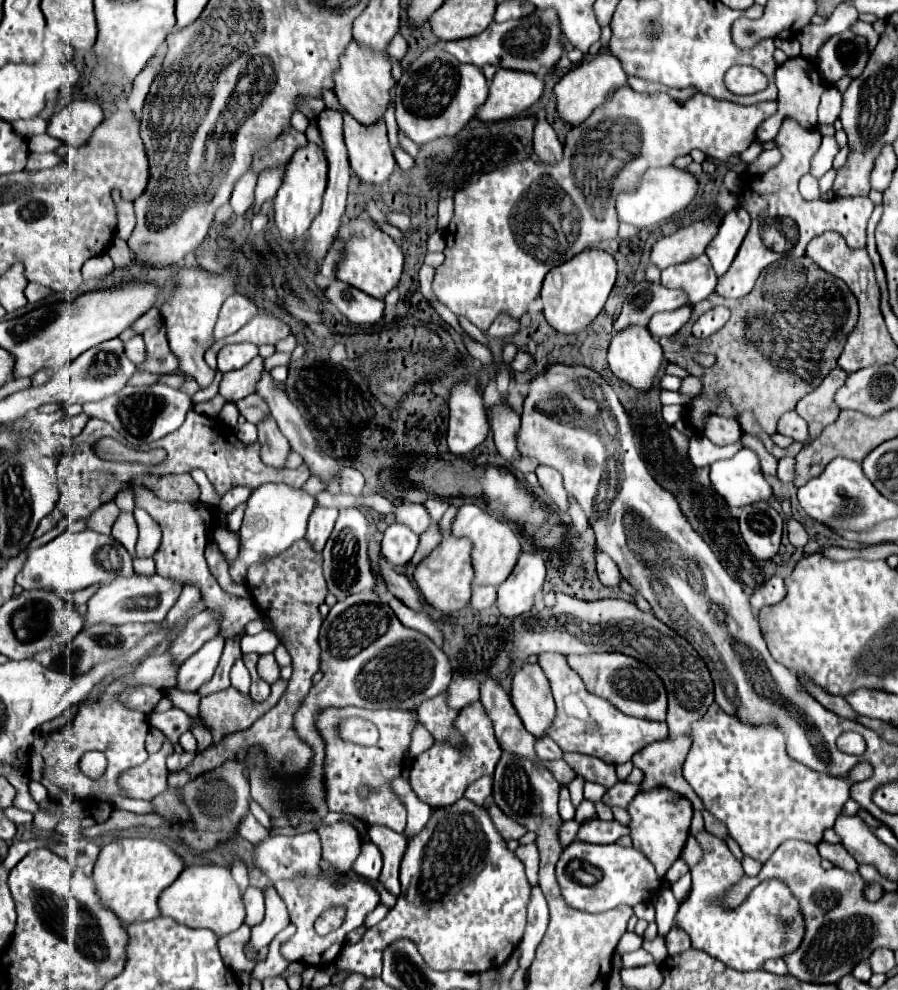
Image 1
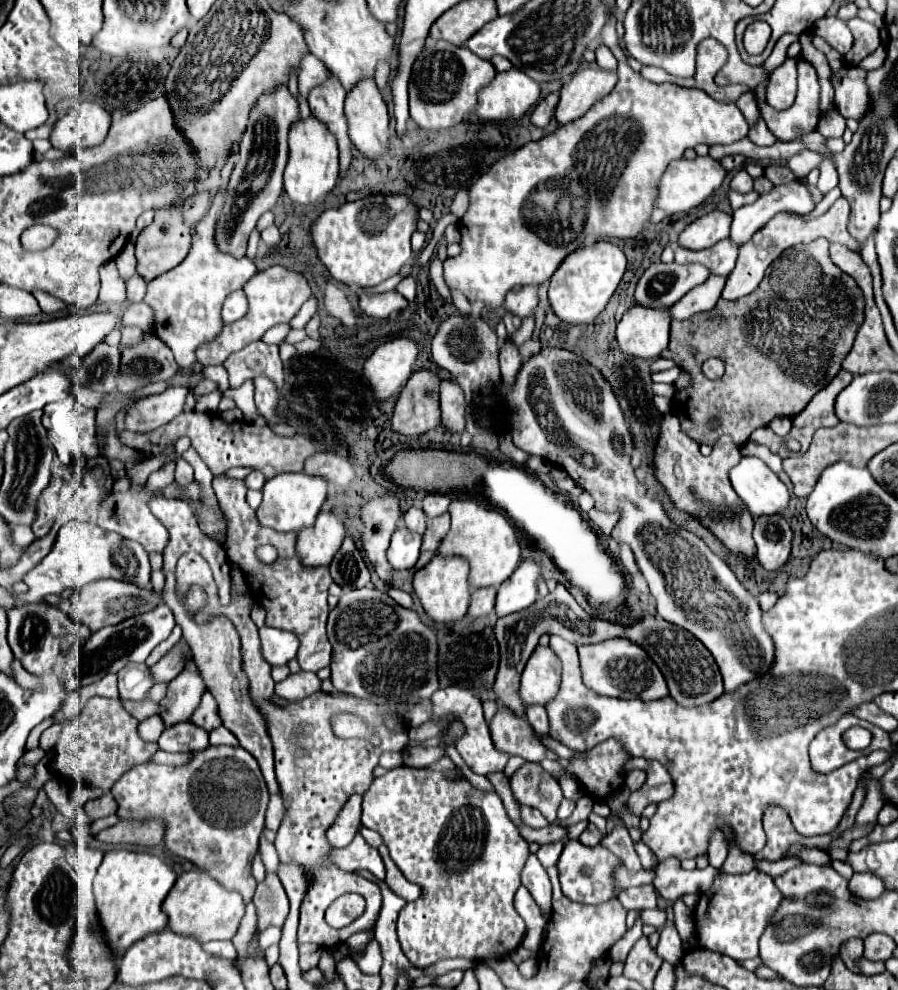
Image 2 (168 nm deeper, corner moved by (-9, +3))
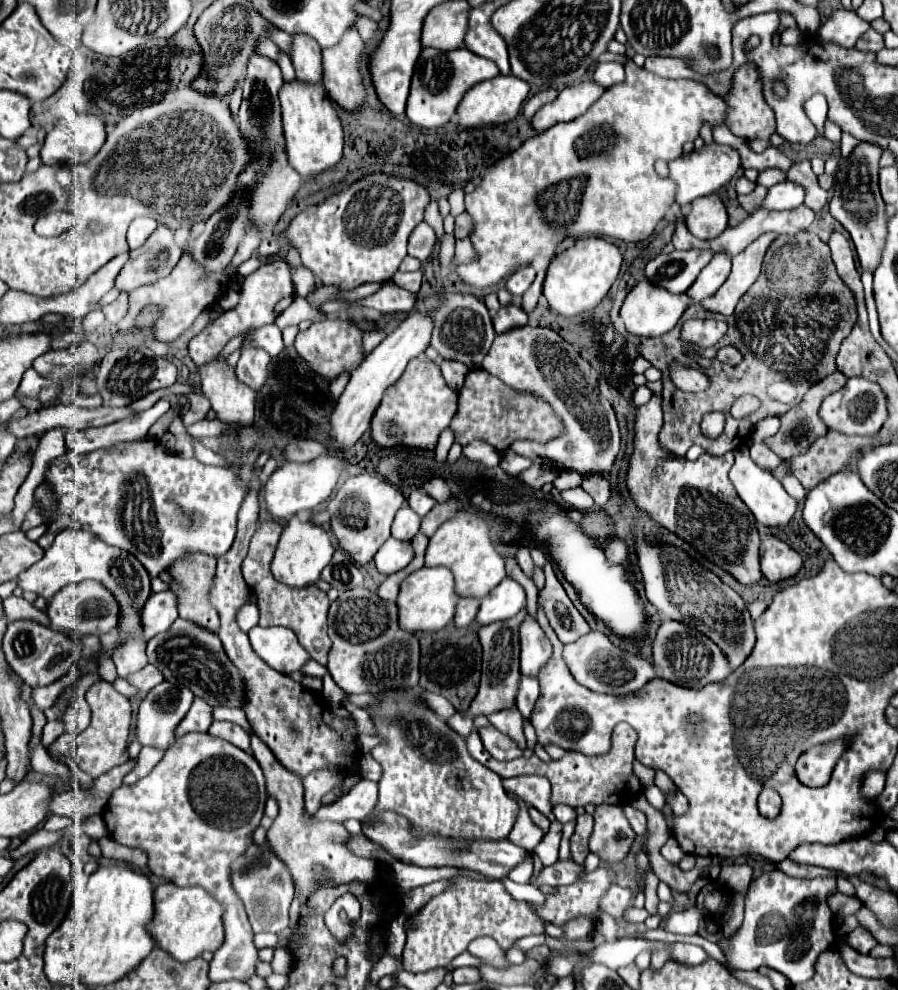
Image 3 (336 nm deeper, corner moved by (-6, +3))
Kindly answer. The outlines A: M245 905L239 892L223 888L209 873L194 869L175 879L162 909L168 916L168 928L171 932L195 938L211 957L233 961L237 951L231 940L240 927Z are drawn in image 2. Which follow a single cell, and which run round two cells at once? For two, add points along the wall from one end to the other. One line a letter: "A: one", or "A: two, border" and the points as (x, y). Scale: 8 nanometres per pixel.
A: two, border (230, 941), (210, 940), (202, 945)

